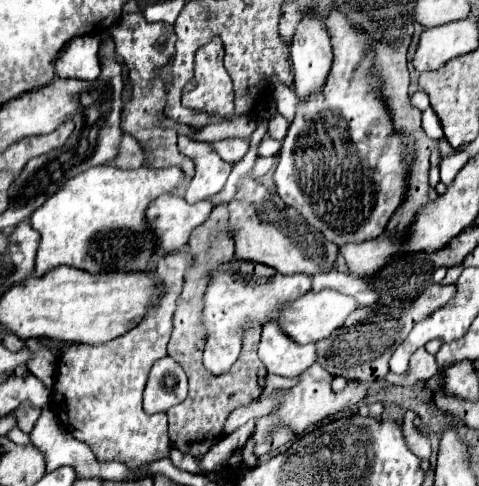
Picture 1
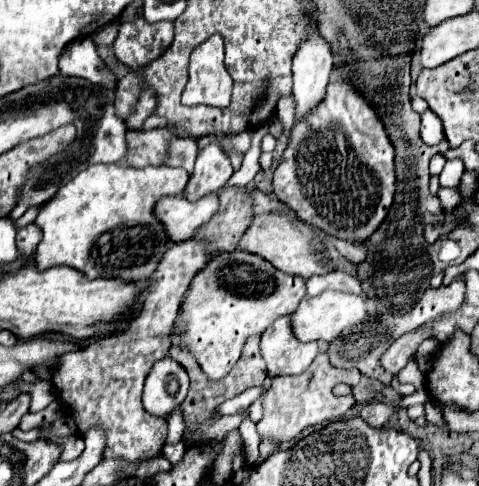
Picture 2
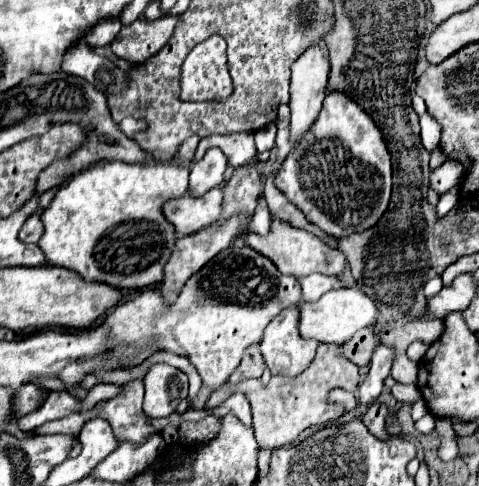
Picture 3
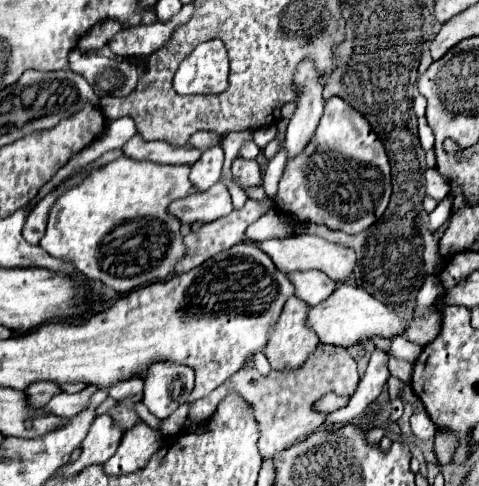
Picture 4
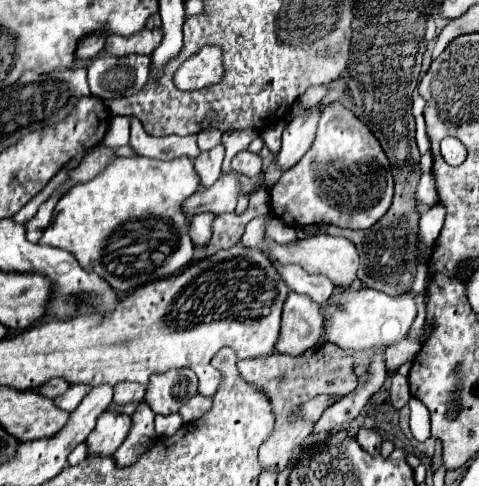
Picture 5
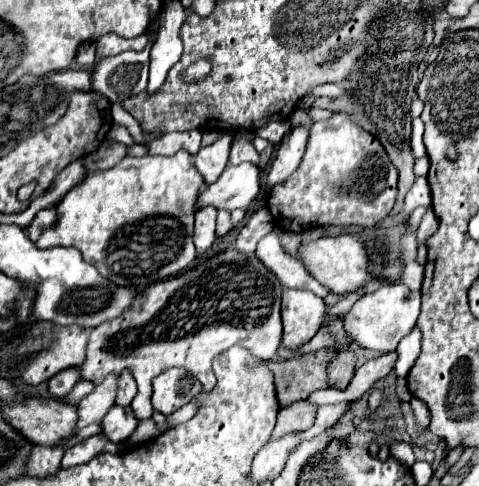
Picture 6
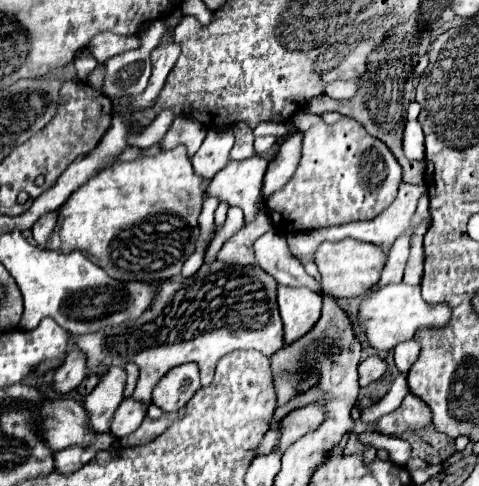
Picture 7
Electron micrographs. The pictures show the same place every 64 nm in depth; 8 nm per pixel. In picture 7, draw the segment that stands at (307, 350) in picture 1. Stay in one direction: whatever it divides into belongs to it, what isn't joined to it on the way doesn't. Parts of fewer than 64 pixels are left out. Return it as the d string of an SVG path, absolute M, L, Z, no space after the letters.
M278 288L278 306L284 322L284 342L292 344L320 318L322 296L308 288Z

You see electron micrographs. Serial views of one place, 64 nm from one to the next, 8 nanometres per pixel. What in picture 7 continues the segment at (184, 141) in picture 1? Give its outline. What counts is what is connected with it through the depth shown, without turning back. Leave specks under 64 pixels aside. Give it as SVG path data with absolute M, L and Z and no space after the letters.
M230 128L208 130L200 150L192 156L192 166L196 174L200 174L206 180L212 180L212 176L216 176L216 172L220 172L220 168L224 168L230 162L228 156L232 144L234 144L234 134Z

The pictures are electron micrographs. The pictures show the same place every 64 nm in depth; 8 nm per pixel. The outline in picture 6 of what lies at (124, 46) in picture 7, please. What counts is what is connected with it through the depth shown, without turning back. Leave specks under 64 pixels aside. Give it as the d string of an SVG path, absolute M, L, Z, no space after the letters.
M104 34L96 40L98 44L98 52L96 52L96 58L106 58L106 56L114 56L114 54L120 54L120 52L126 52L126 50L140 50L140 48L146 48L148 44L148 36L150 34L144 34L144 36L138 36L138 38L120 38L116 34Z

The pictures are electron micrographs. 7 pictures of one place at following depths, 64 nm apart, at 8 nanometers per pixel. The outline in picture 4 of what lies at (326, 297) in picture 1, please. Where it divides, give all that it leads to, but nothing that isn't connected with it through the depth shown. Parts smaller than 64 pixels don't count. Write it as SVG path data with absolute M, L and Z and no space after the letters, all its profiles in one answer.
M340 284L332 292L332 296L328 296L318 306L310 308L308 328L312 328L316 332L316 336L320 338L320 342L324 342L324 344L350 348L358 342L370 340L374 336L382 336L382 338L400 336L404 332L404 320L402 320L402 314L398 310L392 310L390 306L382 304L380 300L370 296L364 288Z

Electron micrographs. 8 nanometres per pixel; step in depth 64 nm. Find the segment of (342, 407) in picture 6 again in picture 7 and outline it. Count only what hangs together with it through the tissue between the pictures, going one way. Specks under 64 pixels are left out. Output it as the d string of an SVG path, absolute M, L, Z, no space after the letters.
M310 404L306 408L294 410L292 414L288 414L284 418L282 436L276 444L276 448L286 450L292 442L296 442L300 436L308 434L310 430L316 430L322 422L324 422L324 408L320 408L318 404Z

